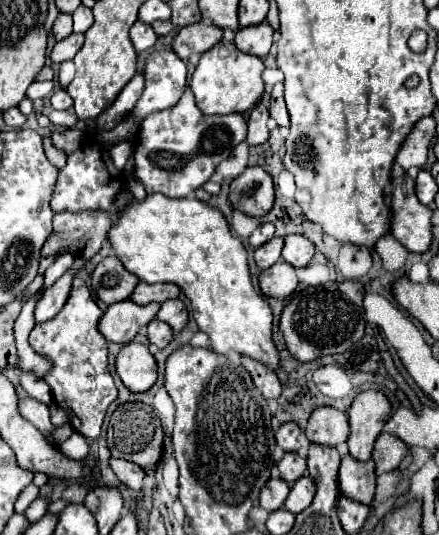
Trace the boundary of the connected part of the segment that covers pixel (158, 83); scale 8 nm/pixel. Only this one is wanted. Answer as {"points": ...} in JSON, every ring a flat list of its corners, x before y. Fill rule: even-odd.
{"points":[[160,50,148,56,144,66,146,88,134,108,138,120,156,110,172,108,186,88,186,64,172,52]]}

